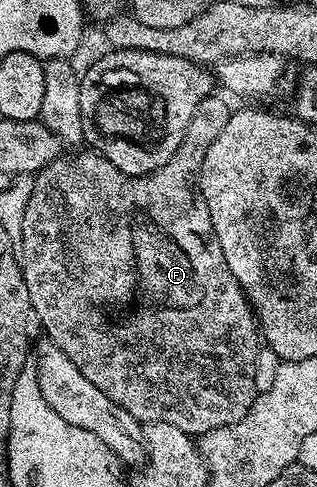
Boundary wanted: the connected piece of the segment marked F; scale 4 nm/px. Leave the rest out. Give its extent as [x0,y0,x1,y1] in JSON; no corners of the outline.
[17,93,261,437]

